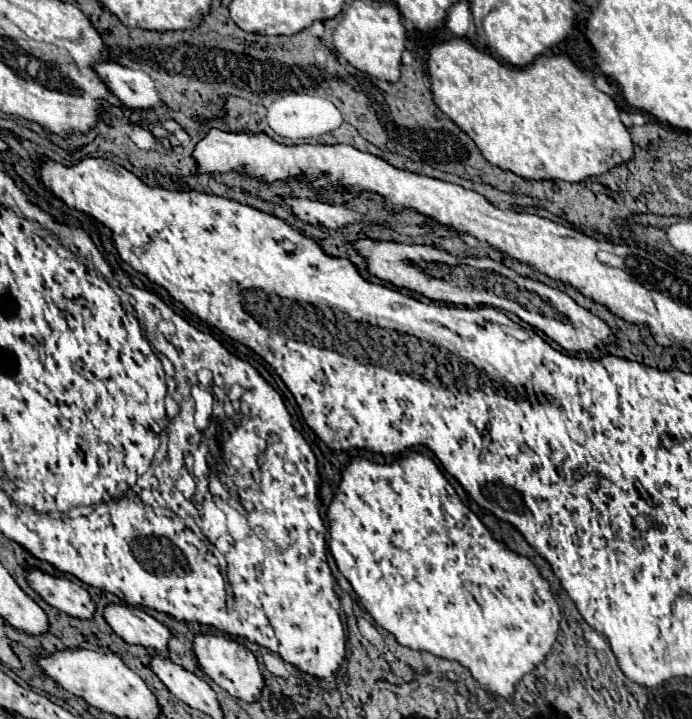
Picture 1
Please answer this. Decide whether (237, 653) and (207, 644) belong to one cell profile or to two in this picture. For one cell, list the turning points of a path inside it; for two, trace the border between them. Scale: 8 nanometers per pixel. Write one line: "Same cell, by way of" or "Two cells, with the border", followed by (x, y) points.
Same cell, by way of (222, 646)

